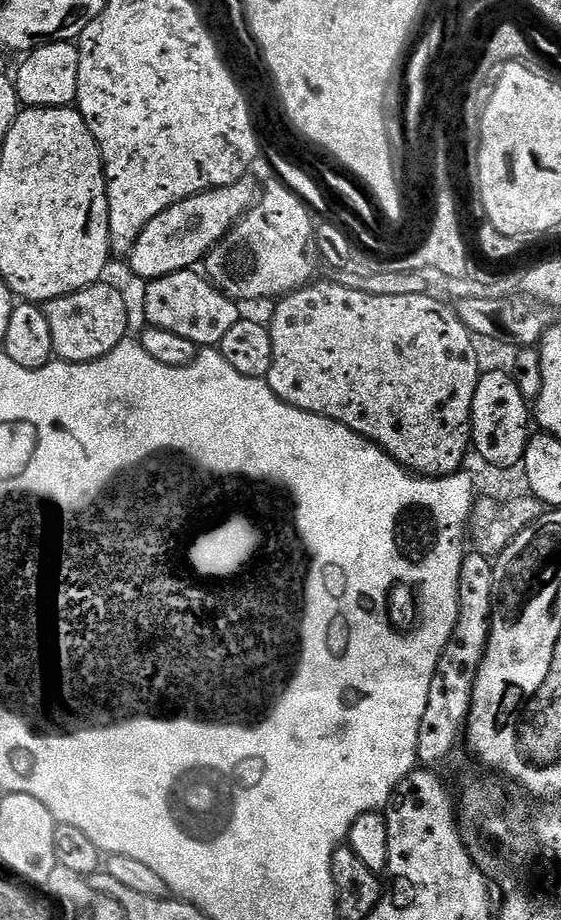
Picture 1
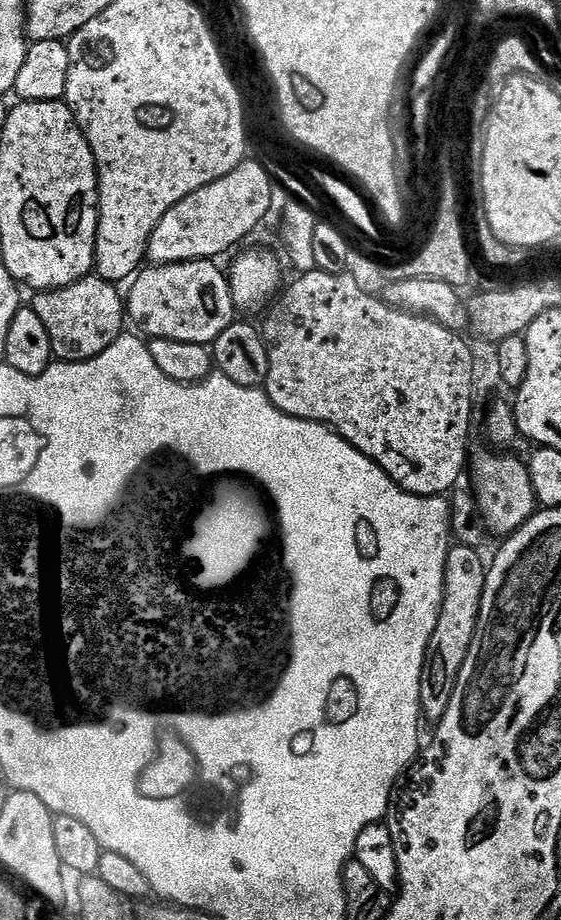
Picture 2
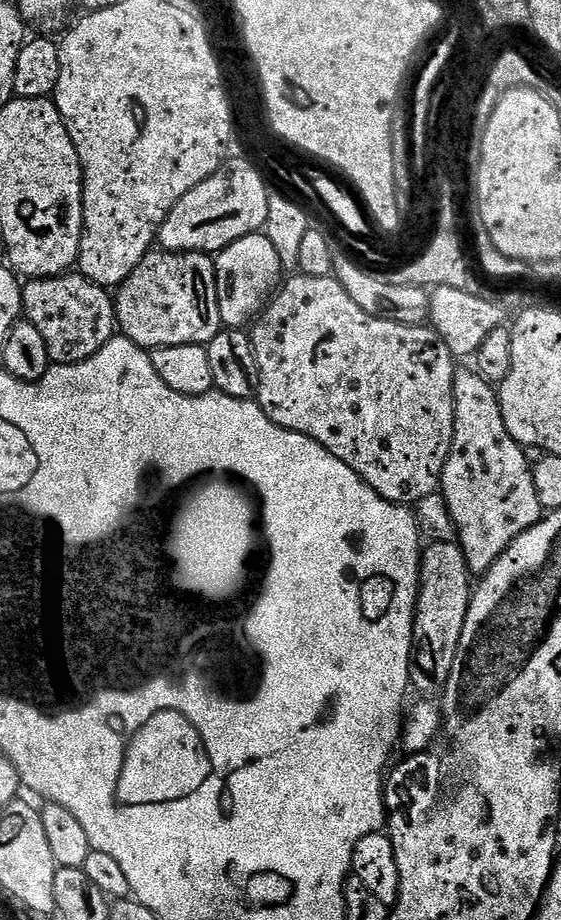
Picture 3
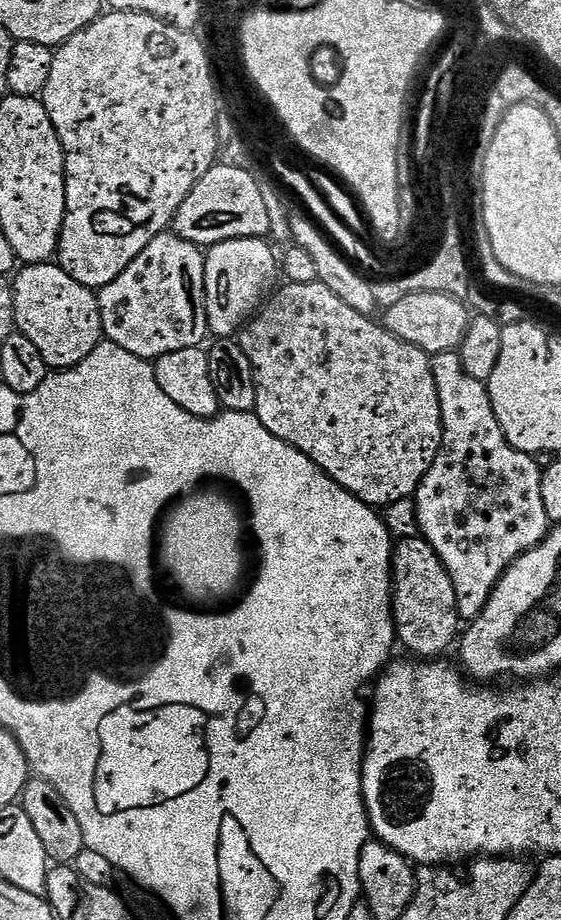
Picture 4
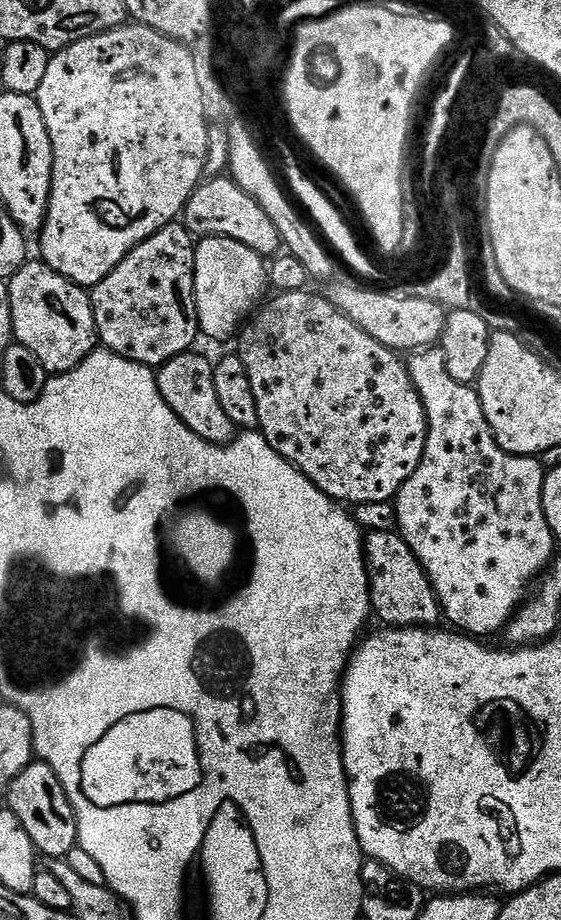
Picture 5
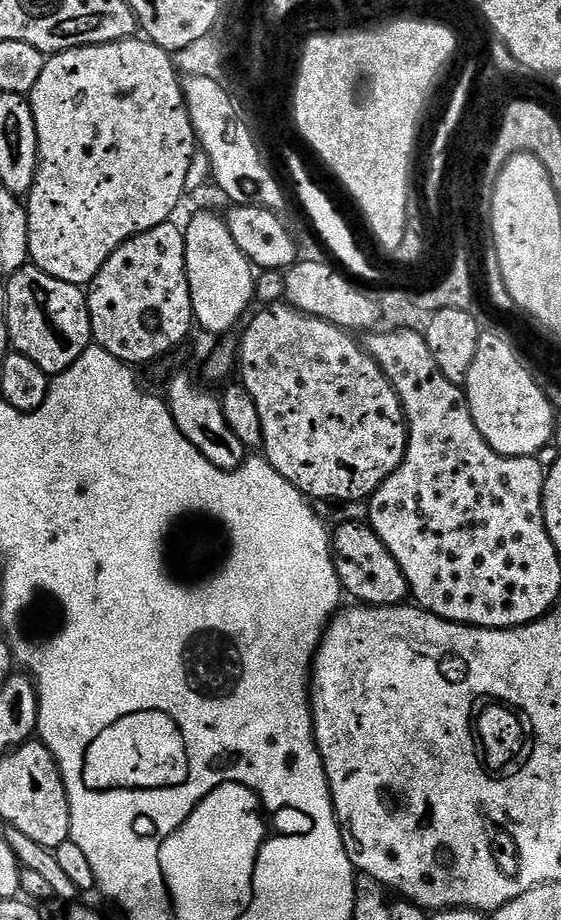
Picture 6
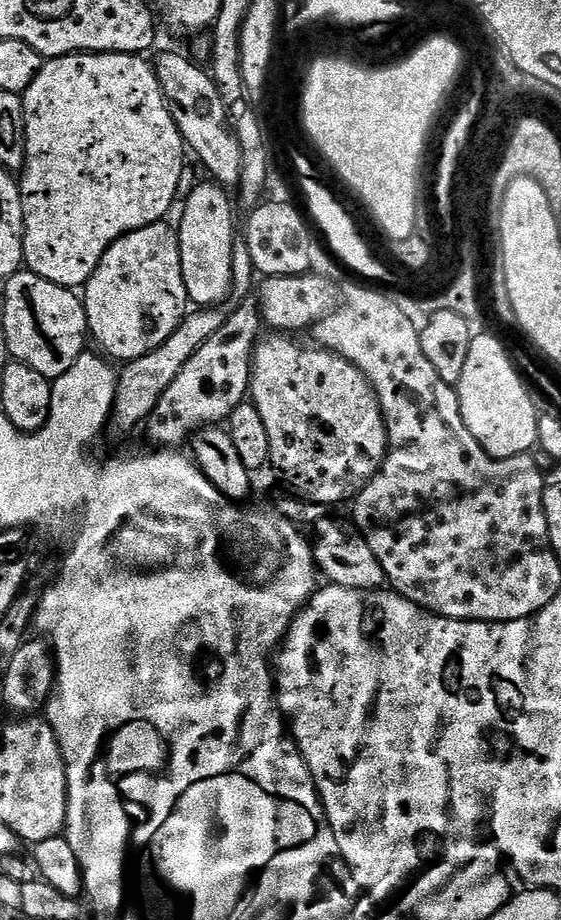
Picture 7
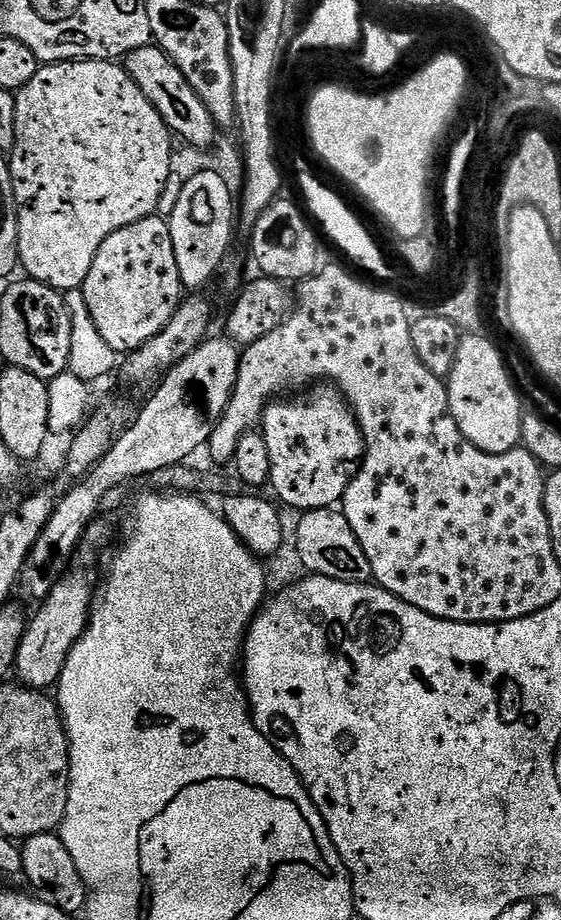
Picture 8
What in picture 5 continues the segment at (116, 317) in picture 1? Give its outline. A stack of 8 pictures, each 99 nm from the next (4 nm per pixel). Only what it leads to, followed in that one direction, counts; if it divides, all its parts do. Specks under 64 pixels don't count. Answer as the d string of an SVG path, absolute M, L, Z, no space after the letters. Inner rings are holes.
M39 258L29 259L28 263L22 266L22 270L18 270L18 274L14 274L7 281L7 285L12 311L12 335L15 343L26 346L26 350L31 350L49 374L74 370L97 348L98 337L92 298L80 285L70 282Z

